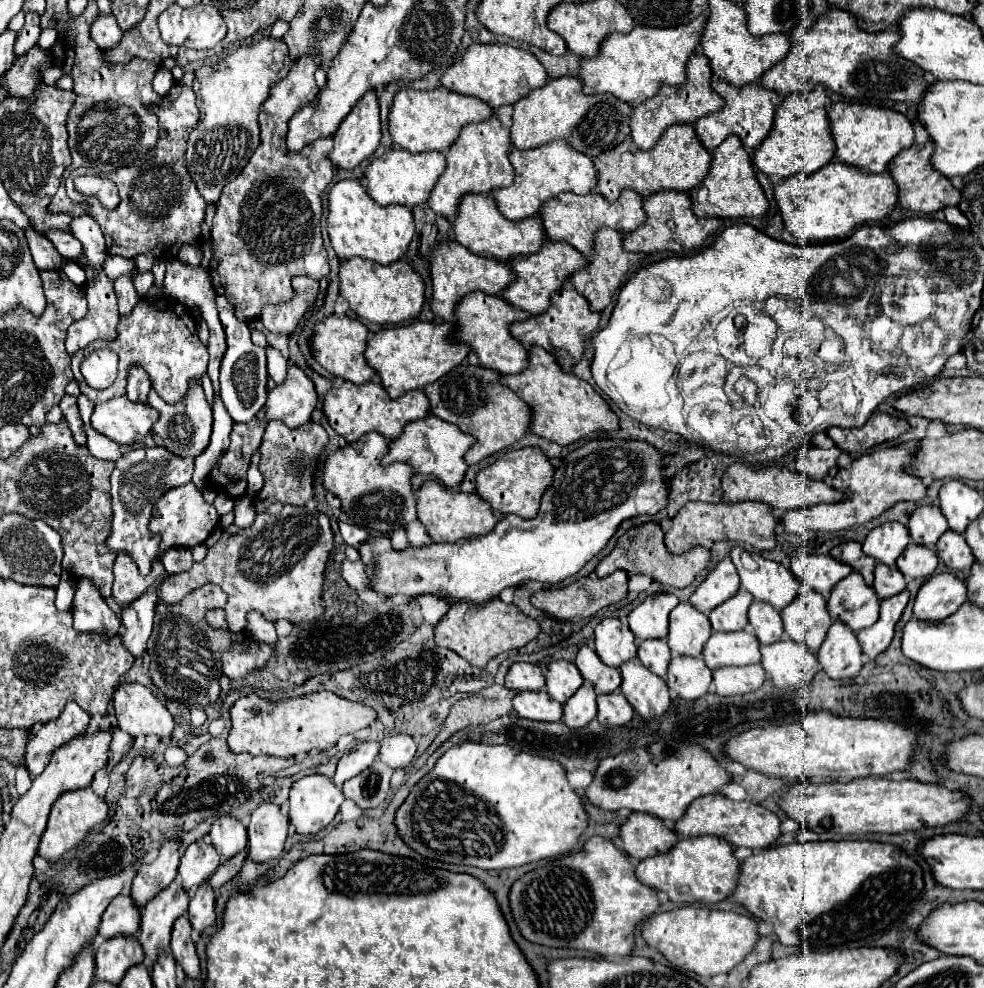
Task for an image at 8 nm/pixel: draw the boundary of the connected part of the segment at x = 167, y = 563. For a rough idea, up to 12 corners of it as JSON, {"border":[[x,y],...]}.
{"border":[[170,548],[162,556],[166,574],[186,572],[194,564],[188,548]]}

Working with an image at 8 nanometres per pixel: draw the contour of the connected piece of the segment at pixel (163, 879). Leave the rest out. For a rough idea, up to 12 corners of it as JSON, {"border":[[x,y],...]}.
{"border":[[180,838],[160,846],[130,890],[138,906],[176,878]]}

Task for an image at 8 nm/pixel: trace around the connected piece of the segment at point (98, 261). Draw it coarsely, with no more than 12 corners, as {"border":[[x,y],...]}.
{"border":[[82,214],[70,222],[70,232],[84,246],[92,268],[102,268],[106,244],[96,222]]}

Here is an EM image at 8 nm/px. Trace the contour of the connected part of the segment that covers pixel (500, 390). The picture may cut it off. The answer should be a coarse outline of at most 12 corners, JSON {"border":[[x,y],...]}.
{"border":[[460,364],[424,388],[430,412],[476,438],[466,464],[528,432],[500,374]]}

